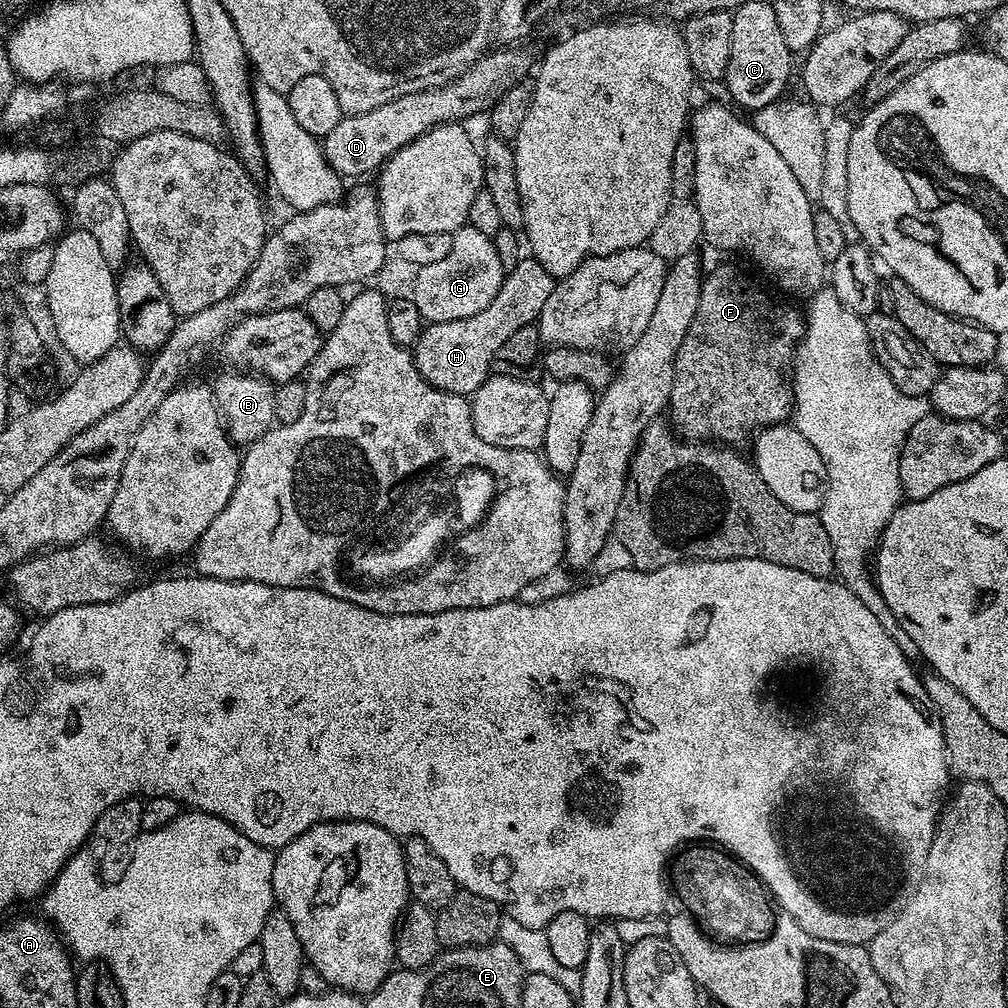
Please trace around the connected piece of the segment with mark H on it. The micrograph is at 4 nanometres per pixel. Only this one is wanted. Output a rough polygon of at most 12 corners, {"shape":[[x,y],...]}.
{"shape":[[534,258],[470,318],[425,327],[422,378],[471,397],[496,355],[539,321],[556,280]]}

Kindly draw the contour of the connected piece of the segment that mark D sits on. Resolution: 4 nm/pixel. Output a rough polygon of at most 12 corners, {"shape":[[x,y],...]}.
{"shape":[[489,51],[457,80],[345,115],[322,138],[342,178],[368,178],[439,124],[487,113],[529,75]]}

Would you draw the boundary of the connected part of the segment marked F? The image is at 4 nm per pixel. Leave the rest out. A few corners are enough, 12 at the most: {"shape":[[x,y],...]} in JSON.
{"shape":[[732,264],[678,346],[670,424],[740,446],[794,412],[805,317]]}

